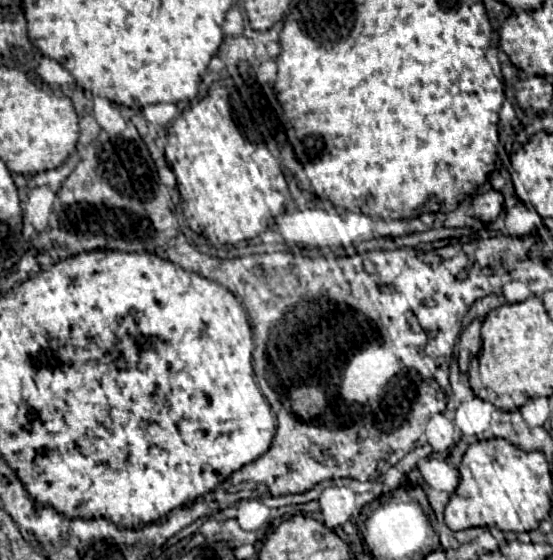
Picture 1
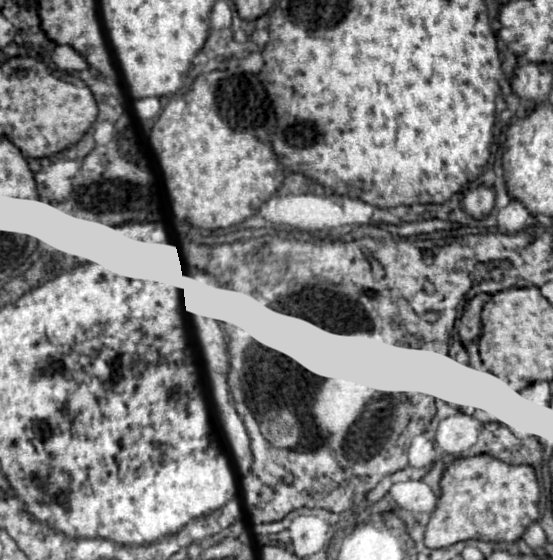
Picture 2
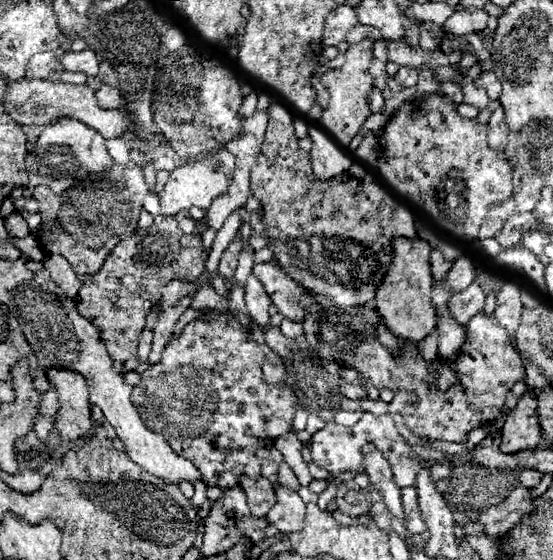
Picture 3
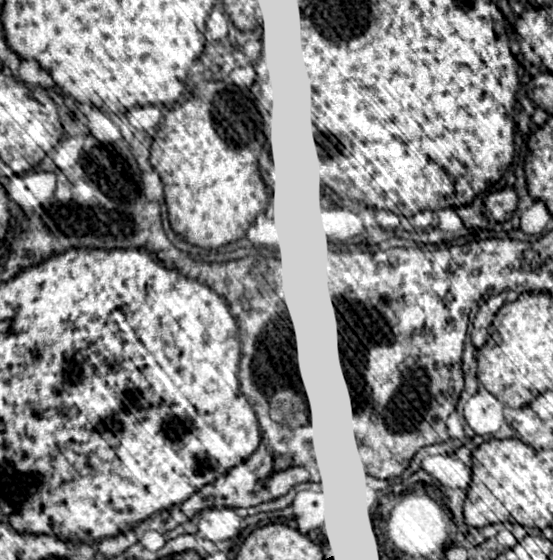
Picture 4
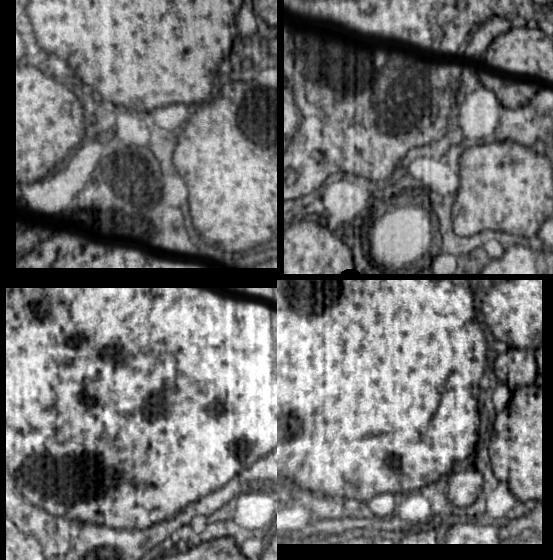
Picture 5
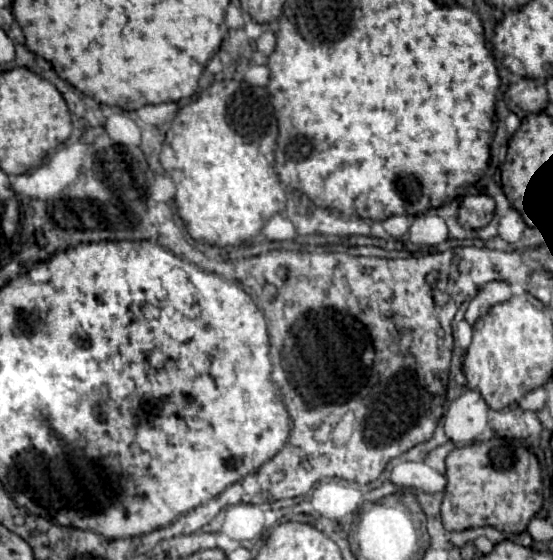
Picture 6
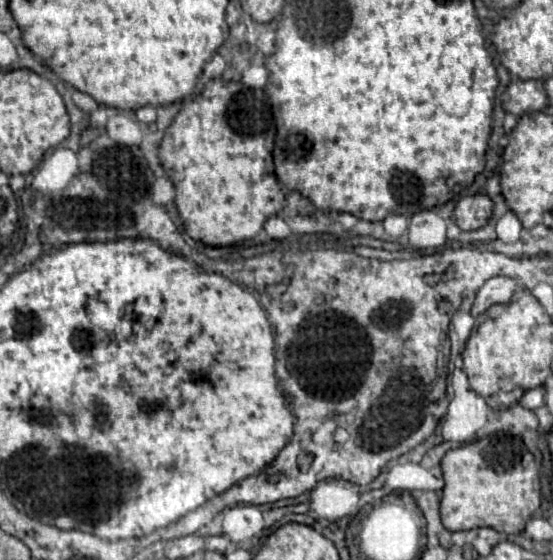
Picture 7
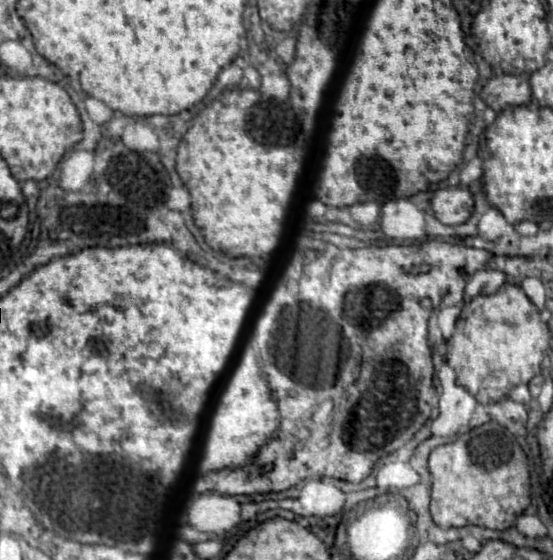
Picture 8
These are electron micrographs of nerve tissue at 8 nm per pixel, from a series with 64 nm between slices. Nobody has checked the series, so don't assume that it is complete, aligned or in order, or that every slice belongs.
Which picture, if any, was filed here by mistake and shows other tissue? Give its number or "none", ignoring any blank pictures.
3

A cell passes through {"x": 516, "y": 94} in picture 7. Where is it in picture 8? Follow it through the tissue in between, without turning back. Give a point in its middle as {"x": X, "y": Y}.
{"x": 512, "y": 90}

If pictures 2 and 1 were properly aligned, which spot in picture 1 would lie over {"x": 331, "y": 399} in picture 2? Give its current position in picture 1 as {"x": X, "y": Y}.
{"x": 359, "y": 372}

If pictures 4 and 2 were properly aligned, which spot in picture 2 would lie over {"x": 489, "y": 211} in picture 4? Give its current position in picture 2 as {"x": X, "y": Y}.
{"x": 465, "y": 209}

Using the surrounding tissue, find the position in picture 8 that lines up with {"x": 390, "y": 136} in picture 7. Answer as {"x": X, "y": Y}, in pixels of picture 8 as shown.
{"x": 362, "y": 124}

